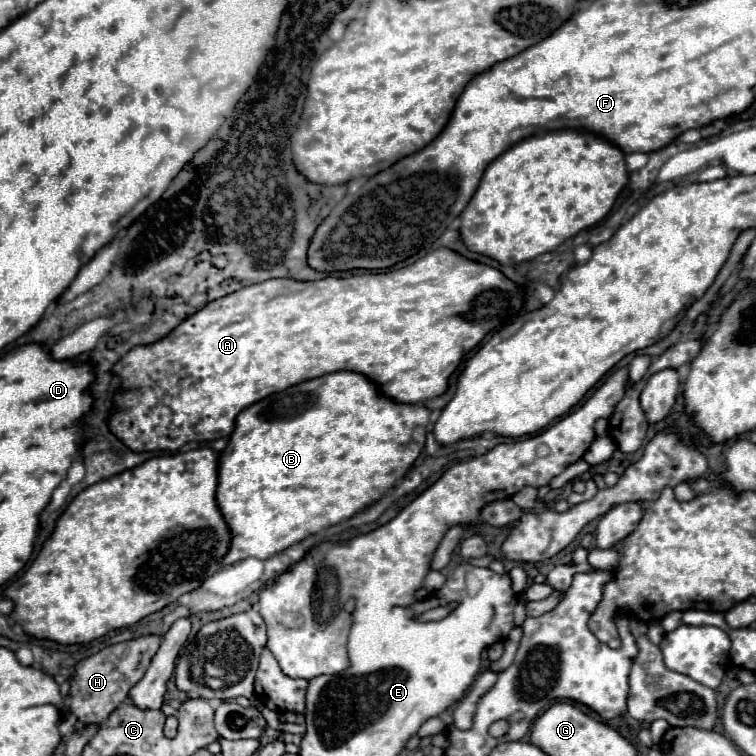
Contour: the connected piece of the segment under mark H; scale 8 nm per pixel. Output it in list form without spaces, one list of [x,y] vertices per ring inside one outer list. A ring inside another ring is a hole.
[[[142,636],[130,642],[106,646],[98,654],[92,654],[90,658],[78,662],[72,674],[74,684],[70,686],[72,702],[68,706],[68,712],[74,714],[84,726],[102,724],[108,714],[128,698],[128,690],[144,676],[150,658],[160,648],[160,640],[160,636]]]

